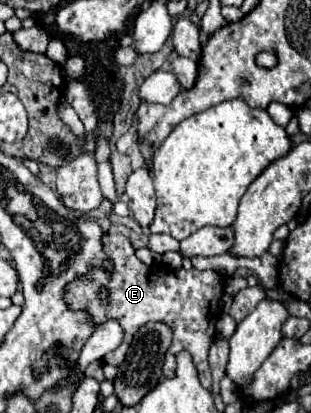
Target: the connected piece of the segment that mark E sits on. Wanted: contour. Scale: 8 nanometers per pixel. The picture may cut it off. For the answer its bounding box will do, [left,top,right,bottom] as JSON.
[80,234,224,390]

